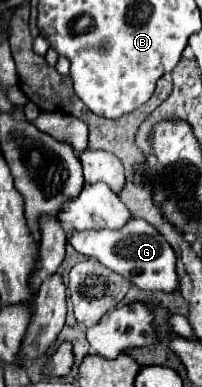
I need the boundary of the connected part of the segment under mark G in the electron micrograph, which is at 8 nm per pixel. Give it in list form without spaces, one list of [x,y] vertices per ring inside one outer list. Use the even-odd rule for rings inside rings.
[[[132,218],[132,224],[124,226],[120,232],[74,232],[72,246],[86,256],[98,258],[106,268],[120,272],[130,284],[148,292],[178,292],[180,278],[176,272],[176,254],[164,236],[152,228],[146,220]]]

